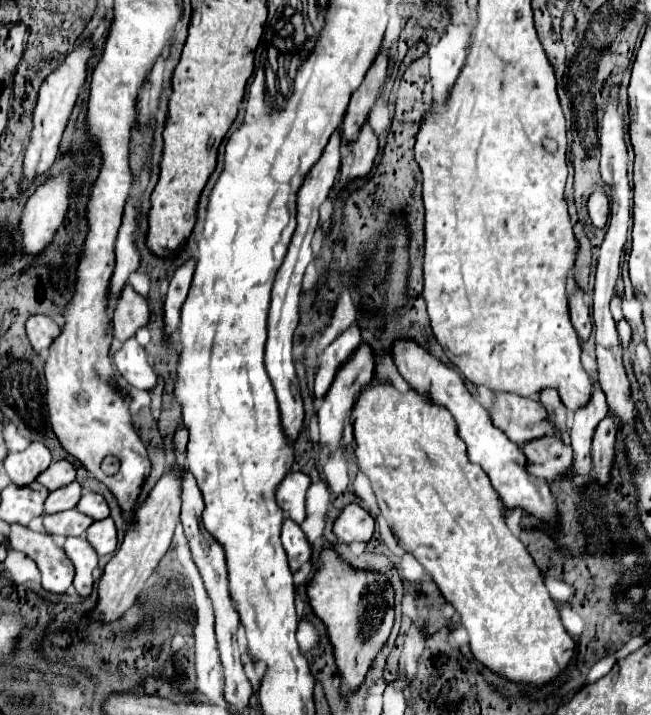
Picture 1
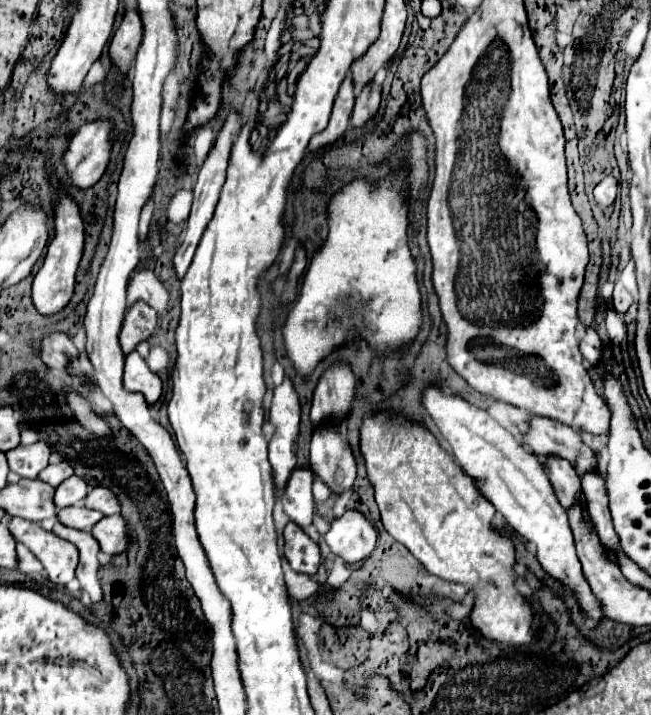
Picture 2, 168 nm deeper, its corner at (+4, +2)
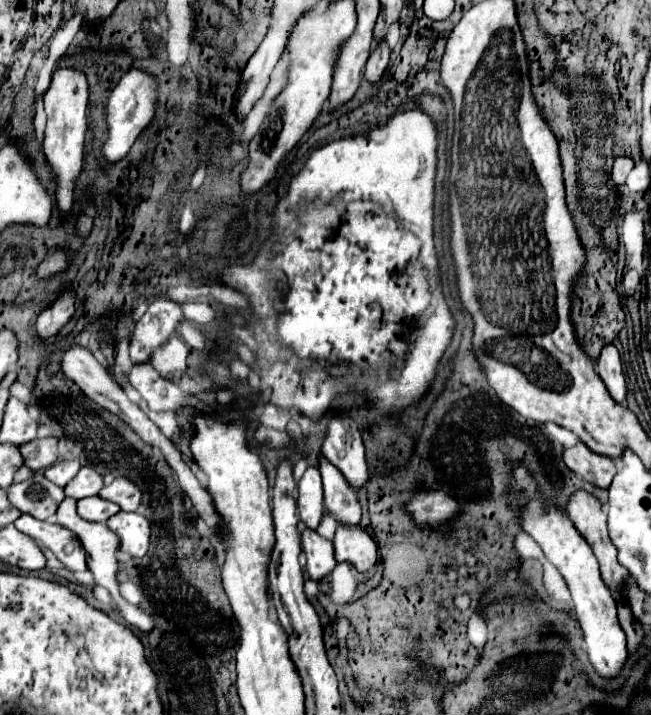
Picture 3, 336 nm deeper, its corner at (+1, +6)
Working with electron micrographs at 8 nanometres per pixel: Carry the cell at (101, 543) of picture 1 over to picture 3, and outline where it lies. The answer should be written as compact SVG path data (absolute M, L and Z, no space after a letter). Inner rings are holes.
M120 511L110 517L106 525L120 537L120 551L130 553L132 557L144 557L148 553L152 527L144 515Z

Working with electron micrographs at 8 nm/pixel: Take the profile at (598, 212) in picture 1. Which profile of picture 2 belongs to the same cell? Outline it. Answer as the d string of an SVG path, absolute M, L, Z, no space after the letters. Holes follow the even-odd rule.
M605 177L605 179L593 189L595 203L597 203L601 209L613 205L613 201L615 201L615 197L617 197L617 191L619 191L617 179L615 179L615 177Z

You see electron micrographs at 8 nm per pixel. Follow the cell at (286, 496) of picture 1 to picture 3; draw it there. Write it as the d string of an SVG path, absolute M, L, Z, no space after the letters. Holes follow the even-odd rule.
M308 467L304 477L298 483L298 513L302 523L308 529L316 529L322 515L324 515L324 493L322 493L322 479L316 467Z

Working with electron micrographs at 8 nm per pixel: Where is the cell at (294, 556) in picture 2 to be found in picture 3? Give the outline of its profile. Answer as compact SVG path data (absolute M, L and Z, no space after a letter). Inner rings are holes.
M306 529L302 533L302 549L306 553L306 571L310 575L310 579L314 581L322 581L328 573L332 573L332 569L336 567L336 559L334 559L334 547L332 541L320 537L316 531Z

